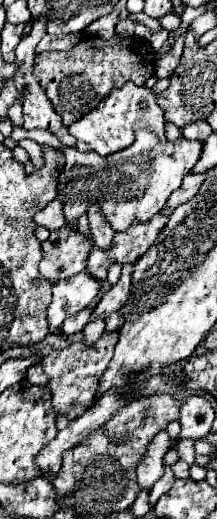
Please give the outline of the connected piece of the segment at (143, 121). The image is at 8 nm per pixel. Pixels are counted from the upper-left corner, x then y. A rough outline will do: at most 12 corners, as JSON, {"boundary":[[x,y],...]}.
{"boundary":[[126,82],[68,130],[80,152],[110,156],[148,128],[166,138],[150,88]]}

